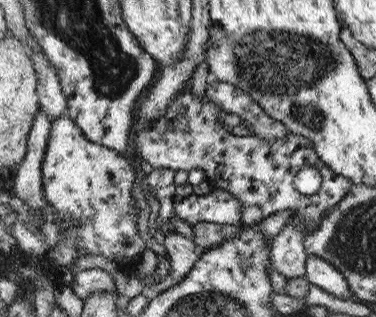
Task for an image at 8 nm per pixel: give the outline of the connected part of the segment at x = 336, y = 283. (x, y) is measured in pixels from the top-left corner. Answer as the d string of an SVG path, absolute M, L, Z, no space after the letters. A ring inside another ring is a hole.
M308 256L306 278L331 295L349 299L353 295L348 279L330 263L317 256Z

